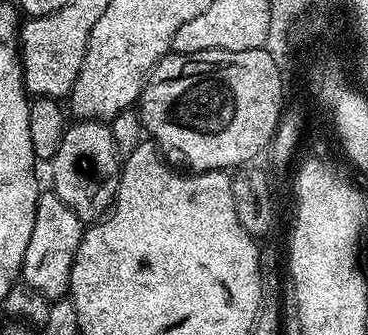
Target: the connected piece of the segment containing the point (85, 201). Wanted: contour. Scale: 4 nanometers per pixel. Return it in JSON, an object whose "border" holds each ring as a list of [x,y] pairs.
{"border":[[[79,119],[68,124],[61,147],[57,147],[57,155],[51,158],[49,168],[50,188],[80,221],[94,223],[100,220],[115,203],[121,172],[121,157],[110,124],[103,119]]]}

